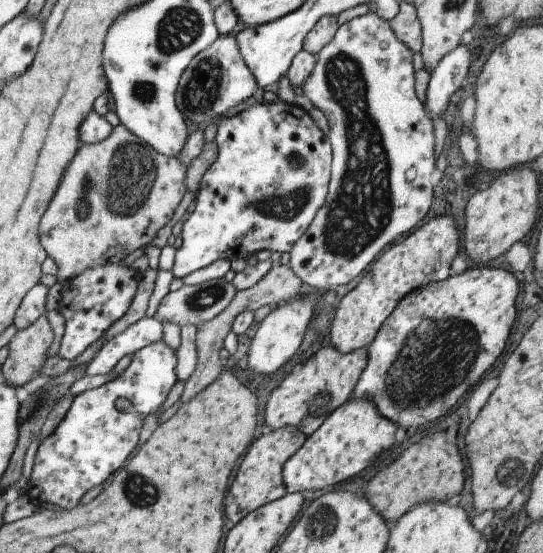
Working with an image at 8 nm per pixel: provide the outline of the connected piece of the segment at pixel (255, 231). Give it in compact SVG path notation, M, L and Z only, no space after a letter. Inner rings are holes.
M277 101L275 103L253 104L247 109L242 110L231 117L223 117L217 120L216 133L214 141L217 145L217 155L214 162L208 166L208 169L202 175L198 189L195 194L196 205L194 210L186 214L182 220L183 224L180 232L180 247L175 251L173 257L173 266L171 273L173 277L186 277L188 273L206 267L218 259L226 259L232 261L233 259L242 259L252 257L261 249L268 249L272 251L289 251L294 245L294 242L304 233L304 230L310 225L314 214L320 209L320 206L325 202L327 194L327 185L329 184L329 175L331 172L331 145L329 139L326 138L321 131L318 130L310 116L301 107L285 102ZM293 157L299 159L299 165L295 165Z

